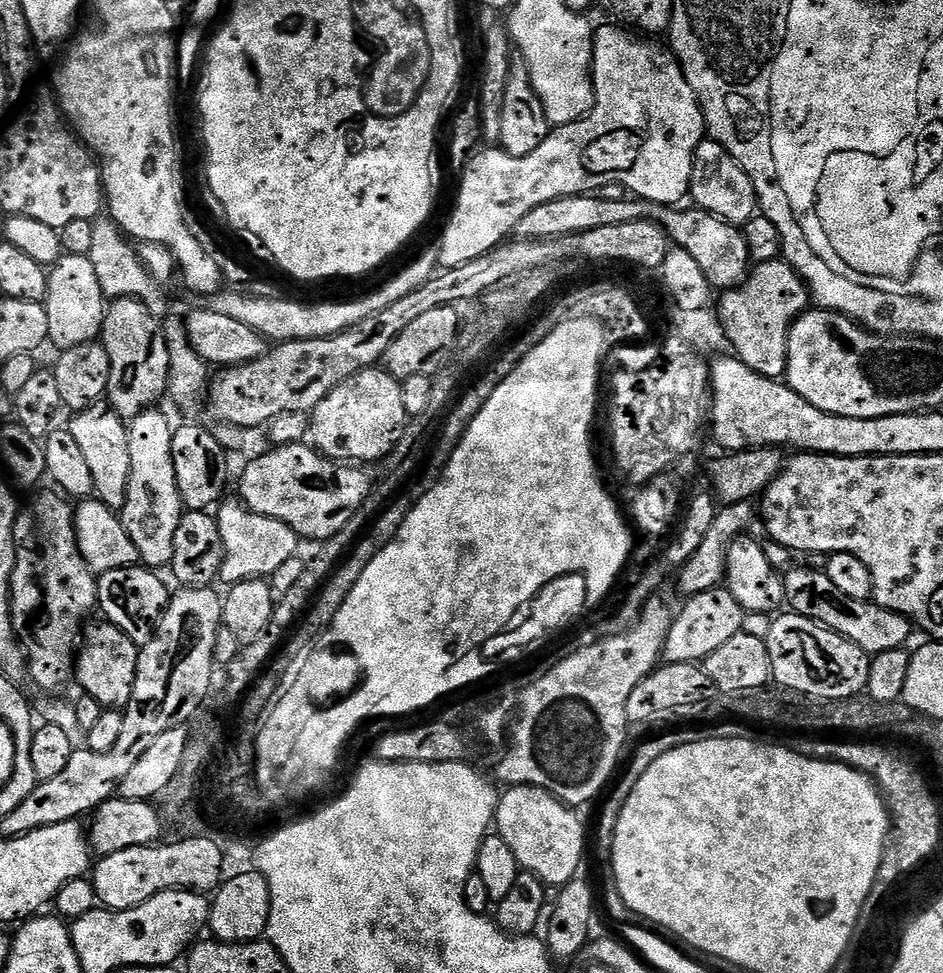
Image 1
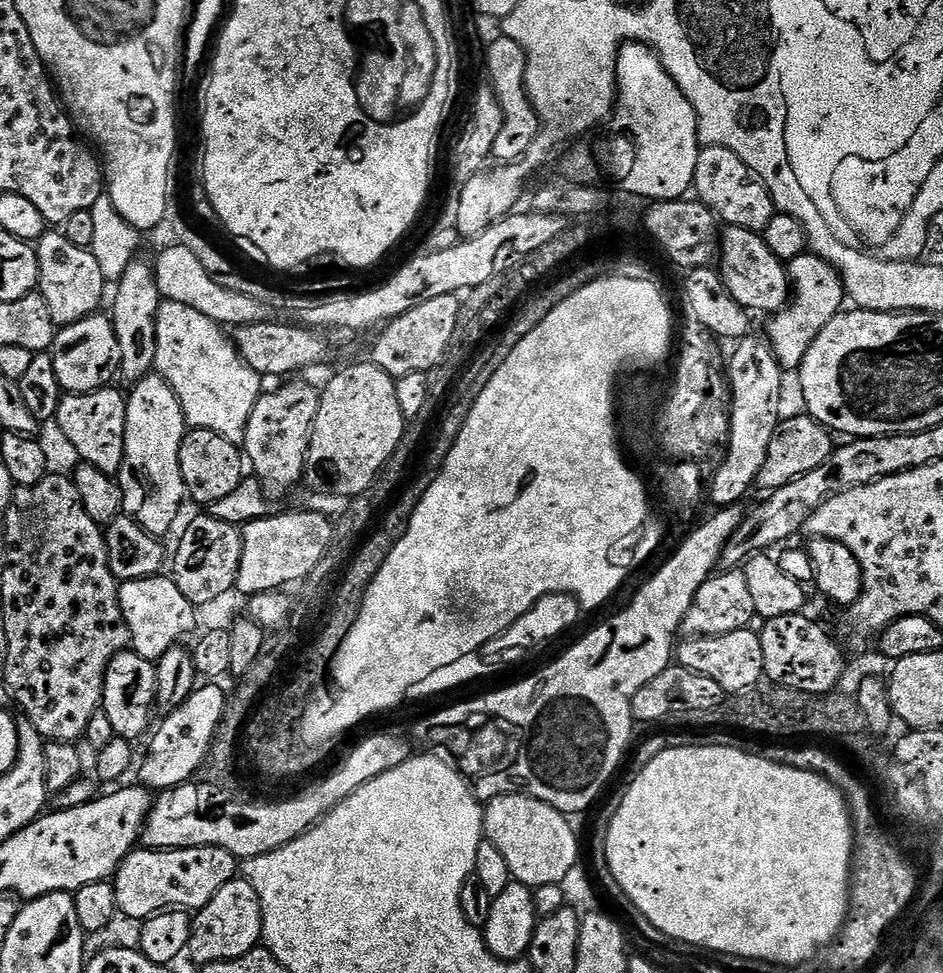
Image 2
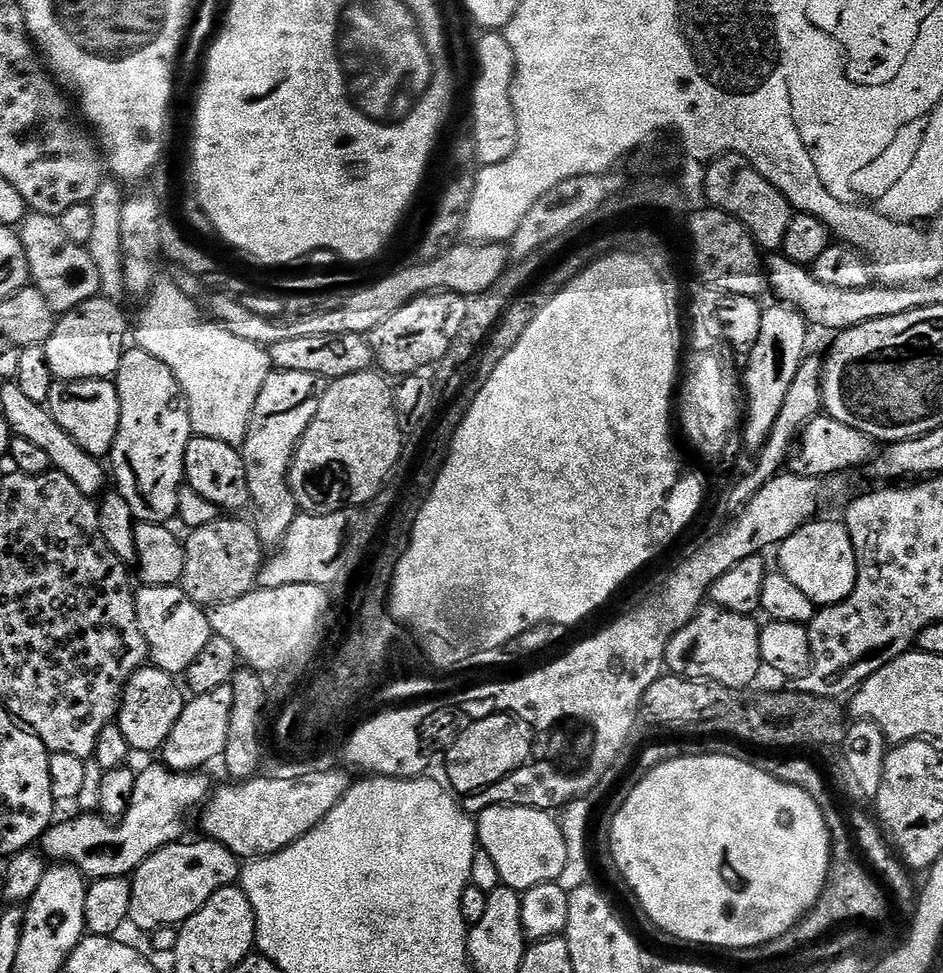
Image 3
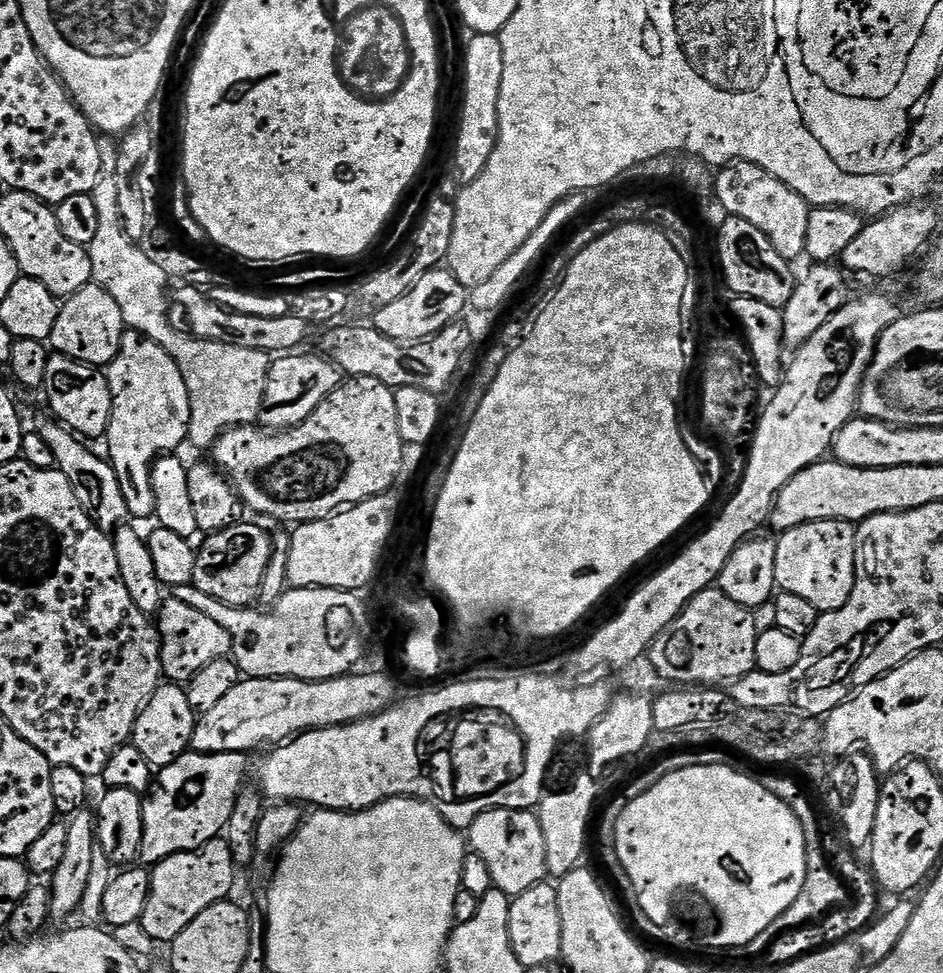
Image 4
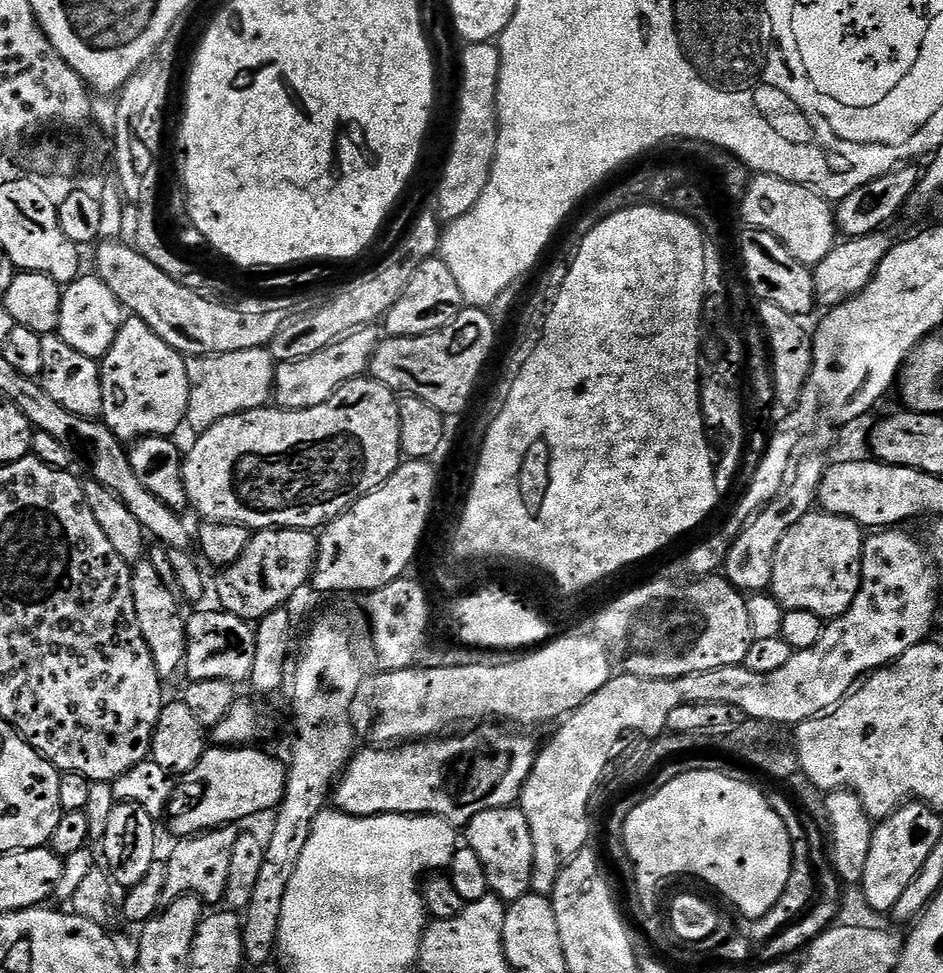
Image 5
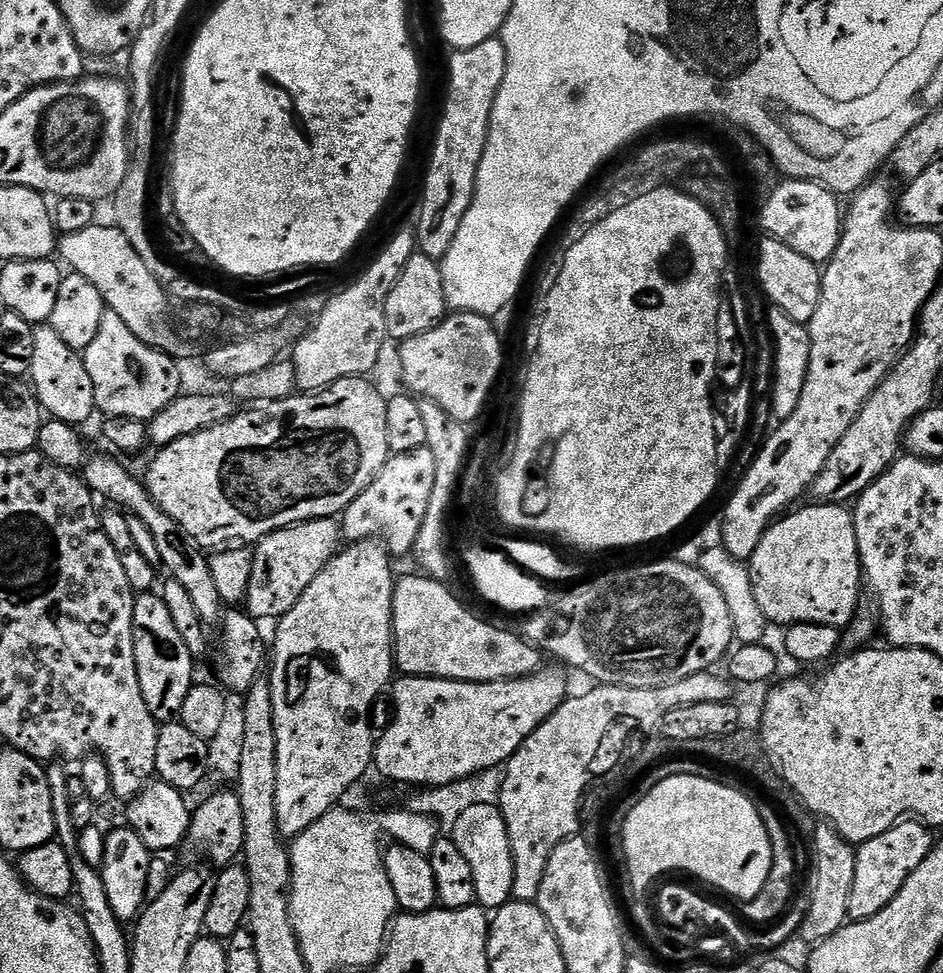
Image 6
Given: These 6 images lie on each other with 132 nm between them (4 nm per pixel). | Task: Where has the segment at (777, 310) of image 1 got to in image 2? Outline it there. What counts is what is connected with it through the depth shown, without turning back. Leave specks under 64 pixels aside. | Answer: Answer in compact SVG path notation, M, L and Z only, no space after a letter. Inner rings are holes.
M805 250L798 258L787 261L786 267L790 281L790 303L769 319L772 321L768 324L766 338L772 343L780 367L785 373L792 374L802 366L802 358L806 358L810 342L822 334L822 326L826 326L826 322L830 322L830 318L837 316L845 307L846 293L840 273L811 251Z

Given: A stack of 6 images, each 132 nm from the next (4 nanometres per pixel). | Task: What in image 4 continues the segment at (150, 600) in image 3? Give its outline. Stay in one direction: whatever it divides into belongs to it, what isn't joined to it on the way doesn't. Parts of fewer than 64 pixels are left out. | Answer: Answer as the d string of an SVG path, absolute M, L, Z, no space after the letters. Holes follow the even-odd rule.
M165 599L158 619L160 671L173 684L187 685L204 666L227 657L232 651L232 640L226 632L212 618L206 618L206 614L194 610L194 606L186 606L186 602Z

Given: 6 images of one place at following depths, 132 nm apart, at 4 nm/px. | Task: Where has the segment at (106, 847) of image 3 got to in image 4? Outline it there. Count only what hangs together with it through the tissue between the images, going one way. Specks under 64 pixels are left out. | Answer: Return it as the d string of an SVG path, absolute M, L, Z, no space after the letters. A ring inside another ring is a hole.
M183 752L173 764L159 769L154 783L143 801L142 842L140 843L139 863L151 866L170 858L179 852L193 852L206 842L217 839L223 833L226 822L230 822L230 810L241 788L245 787L248 776L249 757L243 752Z

